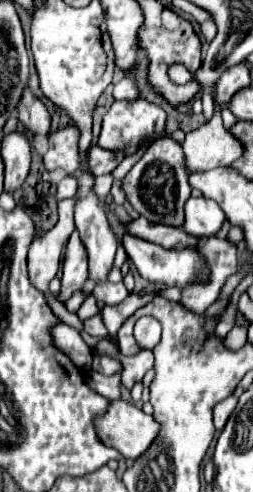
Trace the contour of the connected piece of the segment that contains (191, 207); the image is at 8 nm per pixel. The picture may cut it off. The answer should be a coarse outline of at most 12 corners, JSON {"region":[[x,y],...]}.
{"region":[[213,200],[185,202],[185,232],[201,240],[219,232],[225,214]]}

